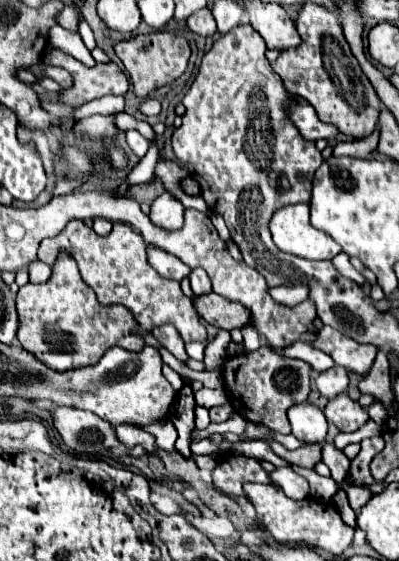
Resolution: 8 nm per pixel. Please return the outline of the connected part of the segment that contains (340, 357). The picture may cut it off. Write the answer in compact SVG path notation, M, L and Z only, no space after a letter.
M322 325L318 337L310 345L328 353L336 361L336 365L342 365L358 375L370 371L378 351L374 349L374 345L358 345L358 341L350 341L350 337L342 337L342 333L330 329L328 325Z

